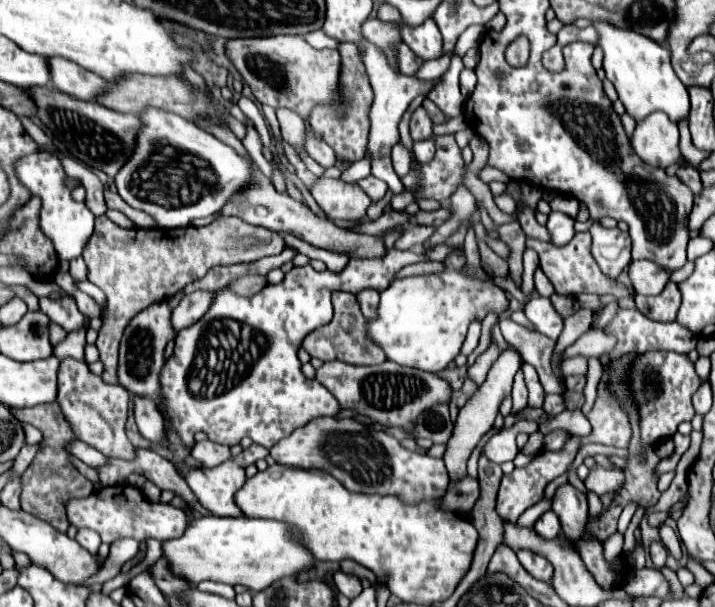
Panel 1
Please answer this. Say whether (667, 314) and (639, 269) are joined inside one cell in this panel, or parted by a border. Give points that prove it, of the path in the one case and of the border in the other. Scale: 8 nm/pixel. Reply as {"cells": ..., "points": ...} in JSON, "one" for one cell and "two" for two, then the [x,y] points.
{"cells":"two","points":[[635,295],[641,294],[644,296],[657,296],[658,294],[660,294],[660,292],[662,292],[662,290],[664,290],[666,284],[669,281]]}

